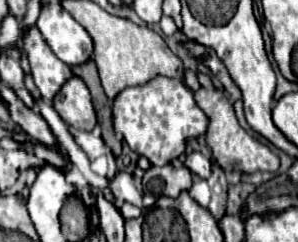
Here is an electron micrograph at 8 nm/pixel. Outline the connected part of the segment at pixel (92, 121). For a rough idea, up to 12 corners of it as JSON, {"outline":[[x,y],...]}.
{"outline":[[79,77],[59,89],[53,107],[69,127],[97,125],[89,89]]}

